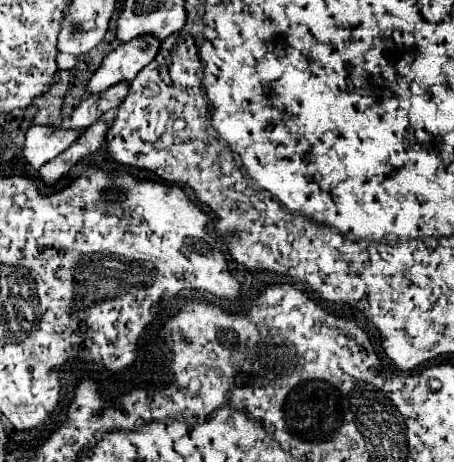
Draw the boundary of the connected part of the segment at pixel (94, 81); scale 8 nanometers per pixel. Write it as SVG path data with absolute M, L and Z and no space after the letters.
M139 36L129 44L119 44L93 72L87 82L87 92L99 94L119 82L131 82L139 74L139 70L157 56L159 46L161 42L153 36Z

